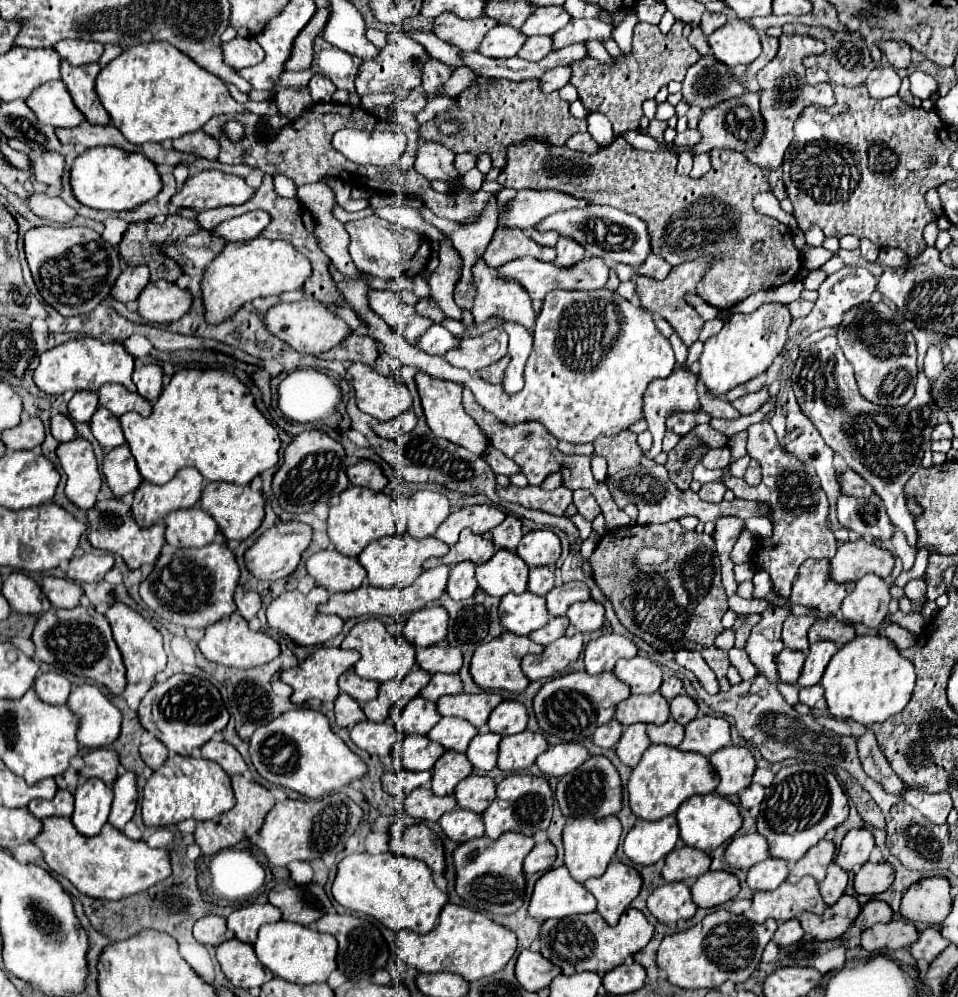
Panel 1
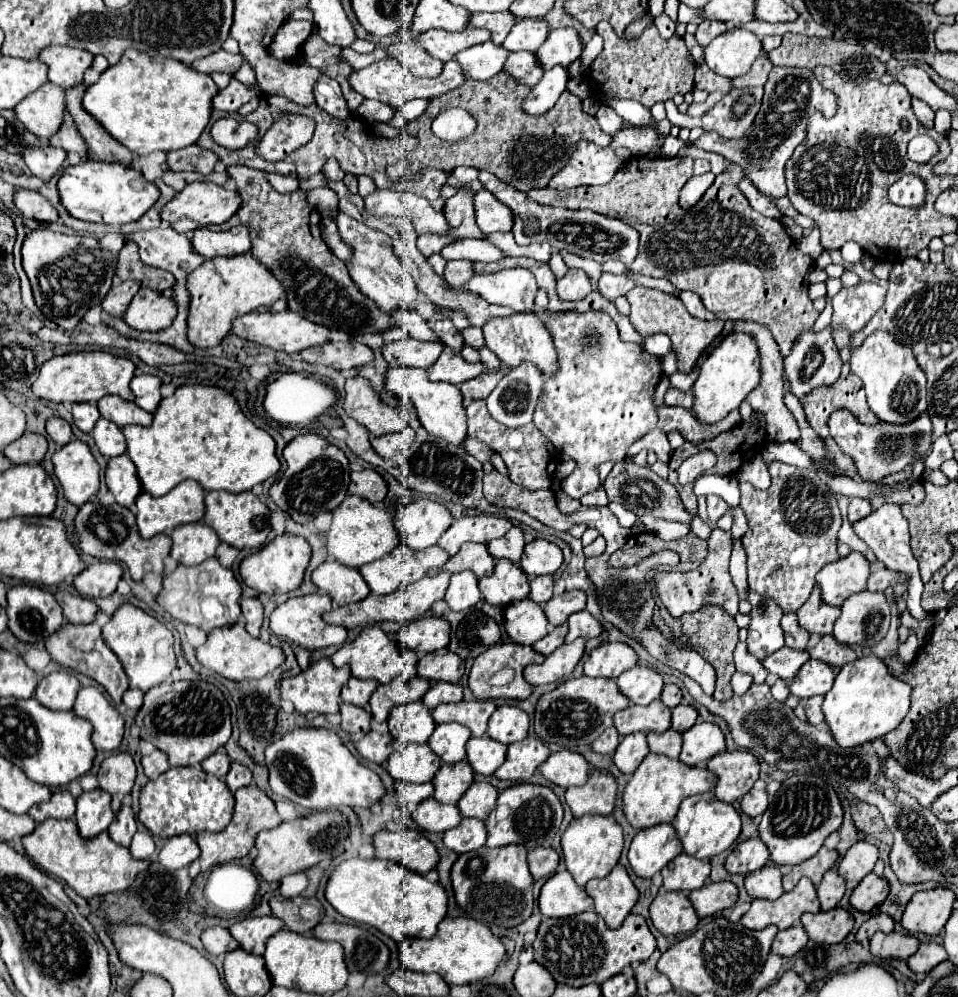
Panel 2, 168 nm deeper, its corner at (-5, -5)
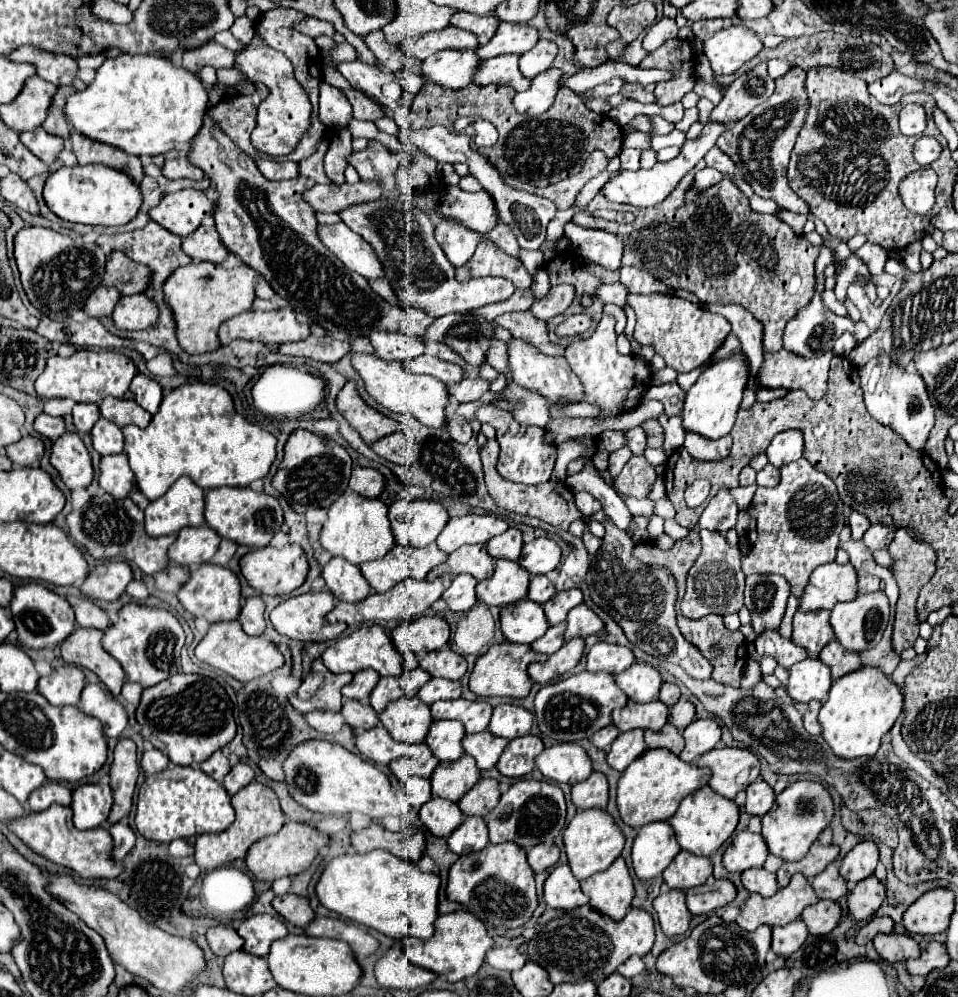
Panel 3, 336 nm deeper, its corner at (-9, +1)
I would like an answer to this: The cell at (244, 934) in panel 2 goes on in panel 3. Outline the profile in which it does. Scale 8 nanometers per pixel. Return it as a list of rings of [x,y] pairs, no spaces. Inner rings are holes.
[[[251,915],[247,917],[237,933],[243,937],[243,951],[265,957],[269,953],[269,947],[273,941],[283,939],[287,935],[287,927],[281,919],[273,915]]]

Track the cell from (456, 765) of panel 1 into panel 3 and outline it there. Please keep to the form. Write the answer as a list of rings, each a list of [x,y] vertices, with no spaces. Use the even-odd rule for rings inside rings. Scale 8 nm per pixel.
[[[463,755],[457,761],[439,763],[431,775],[431,787],[437,797],[457,803],[479,781],[479,777],[473,757]]]

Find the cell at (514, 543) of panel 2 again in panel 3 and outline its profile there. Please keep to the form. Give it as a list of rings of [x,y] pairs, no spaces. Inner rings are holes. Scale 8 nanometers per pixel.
[[[507,529],[503,535],[491,539],[487,543],[487,553],[493,559],[509,559],[509,561],[517,561],[519,553],[521,553],[523,541],[521,541],[521,531],[519,529]]]

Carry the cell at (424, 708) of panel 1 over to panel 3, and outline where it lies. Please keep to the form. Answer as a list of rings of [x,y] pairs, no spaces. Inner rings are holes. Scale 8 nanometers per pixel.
[[[401,697],[387,705],[387,709],[379,715],[383,727],[395,741],[403,743],[421,743],[433,723],[429,705],[419,701],[417,697],[407,699]]]

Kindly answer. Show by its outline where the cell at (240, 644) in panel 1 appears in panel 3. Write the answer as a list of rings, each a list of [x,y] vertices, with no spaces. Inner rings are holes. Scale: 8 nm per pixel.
[[[239,621],[213,623],[209,627],[207,635],[195,647],[195,657],[199,661],[215,667],[215,669],[225,671],[227,675],[231,675],[233,679],[237,679],[241,683],[253,681],[253,679],[267,675],[267,673],[271,673],[283,665],[283,655],[277,651],[277,647],[271,641],[267,641],[263,635],[261,637],[245,635]]]

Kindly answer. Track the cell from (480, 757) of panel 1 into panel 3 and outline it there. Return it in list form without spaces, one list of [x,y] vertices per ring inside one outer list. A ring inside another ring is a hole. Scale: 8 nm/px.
[[[489,731],[463,737],[463,749],[467,755],[471,755],[477,761],[479,769],[495,767],[505,745],[507,745],[507,739],[501,739]]]

